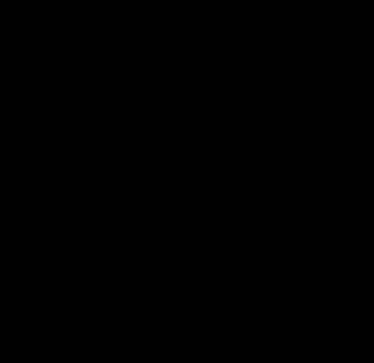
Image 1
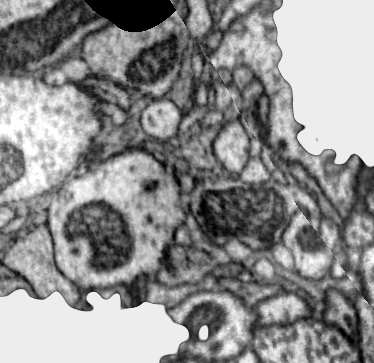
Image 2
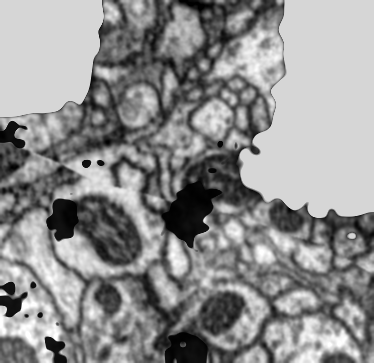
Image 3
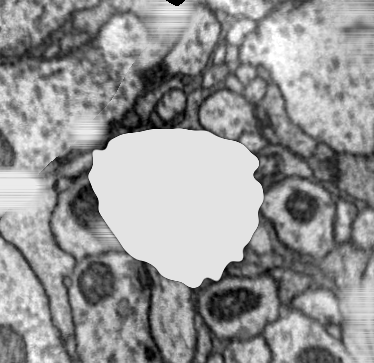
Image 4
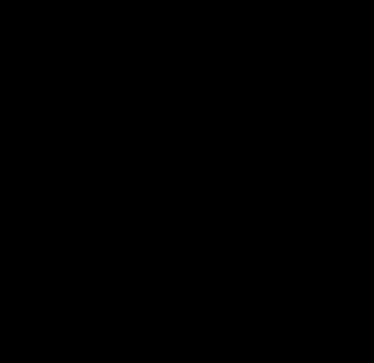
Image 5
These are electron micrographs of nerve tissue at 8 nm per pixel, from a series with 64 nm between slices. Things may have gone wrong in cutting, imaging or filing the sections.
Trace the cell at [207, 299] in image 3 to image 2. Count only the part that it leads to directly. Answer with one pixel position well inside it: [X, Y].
[214, 323]

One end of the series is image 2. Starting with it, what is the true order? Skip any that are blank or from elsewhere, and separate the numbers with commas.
2, 3, 4

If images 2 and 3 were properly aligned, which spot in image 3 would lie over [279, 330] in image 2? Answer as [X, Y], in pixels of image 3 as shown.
[284, 321]

